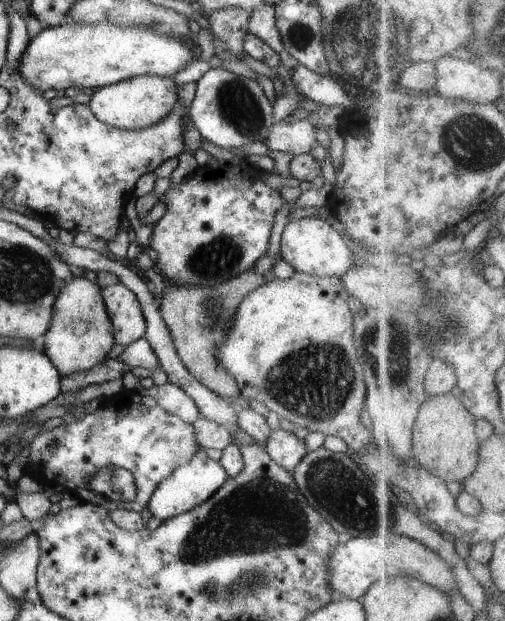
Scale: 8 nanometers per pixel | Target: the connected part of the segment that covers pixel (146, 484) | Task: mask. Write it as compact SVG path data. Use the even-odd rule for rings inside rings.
M135 392L130 400L123 401L118 394L104 400L102 406L91 414L83 414L76 417L70 423L62 423L51 431L39 430L30 444L30 455L27 462L23 463L25 474L32 474L43 486L64 486L66 491L74 493L81 501L86 500L88 503L101 506L107 511L116 509L126 509L129 511L141 512L147 507L148 501L155 491L155 488L163 481L176 467L188 464L196 451L201 448L195 435L195 428L184 422L180 417L166 412L152 397L147 394L142 396ZM108 465L124 467L134 473L137 486L136 498L131 503L122 501L113 501L101 498L92 491L87 490L87 484L91 476L96 474L97 470Z

